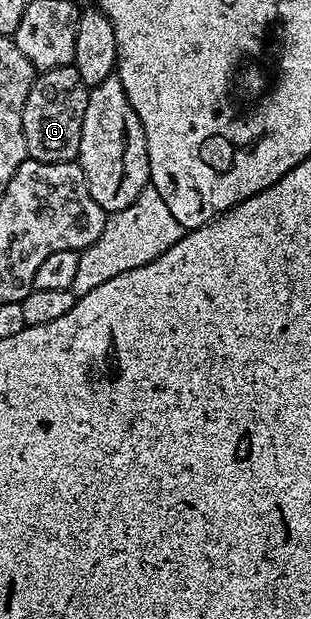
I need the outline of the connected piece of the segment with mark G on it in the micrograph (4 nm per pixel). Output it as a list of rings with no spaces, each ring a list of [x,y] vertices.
[[[44,81],[44,85],[40,85],[40,93],[36,93],[36,101],[26,99],[26,107],[22,111],[22,127],[31,160],[58,163],[76,161],[80,156],[80,109],[86,111],[88,93],[72,93],[72,97],[60,97],[60,93],[64,93],[64,81]]]

